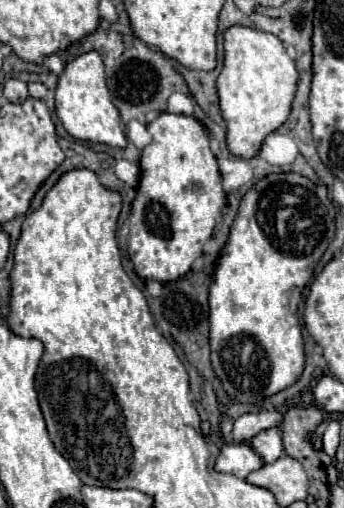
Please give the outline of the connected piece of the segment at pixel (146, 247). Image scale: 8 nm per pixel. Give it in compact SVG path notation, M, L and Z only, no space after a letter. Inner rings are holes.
M160 113L148 123L152 143L142 149L140 187L132 203L128 253L142 279L158 283L182 279L202 255L204 243L222 217L226 193L204 125L196 117Z

